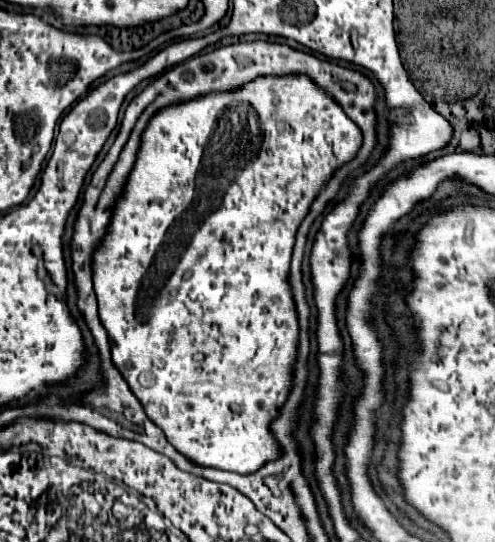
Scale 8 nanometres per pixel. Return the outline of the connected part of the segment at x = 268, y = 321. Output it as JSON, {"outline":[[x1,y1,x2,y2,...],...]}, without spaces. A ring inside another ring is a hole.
{"outline":[[261,76,249,84,245,84,243,88,235,90,235,92,213,92,213,94,207,94,207,96,201,96,201,98,195,98,191,102,185,102,185,104,175,104,175,106,169,106,169,108,163,108,161,112,157,112,153,116,153,120,149,122,147,130,143,132,143,140,141,140,141,148,139,148,139,154,137,154,137,164,133,168,133,172,129,174,129,180,127,180,127,186,121,194,121,198,117,200,117,208,113,212,113,218,111,218,111,224,107,228,107,236,103,238,103,244,101,248,95,252,93,256,93,284,95,284,95,294,99,298,99,318,101,318,101,324,105,326,107,334,109,334,109,342,111,342,111,356,113,356,113,362,115,366,119,368,119,372,123,374,123,378,127,380,127,384,131,386,133,394,141,400,143,408,145,408,145,414,165,432,167,440,181,452,185,454,187,458,191,458,193,462,201,464,201,466,211,466,211,468,219,468,219,470,229,470,229,472,237,472,237,474,253,474,257,472,265,462,269,460,275,460,281,456,281,448,279,444,275,442,273,434,269,432,269,422,279,414,277,410,283,406,283,402,287,400,289,396,289,388,291,388,291,364,295,362,295,356,297,356,297,336,299,336,299,324,297,324,297,312,295,312,295,304,293,304,293,298,291,298,291,288,287,284,287,278,289,278,289,262,291,262,291,250,293,250,293,244,295,244,295,232,301,224,301,220,307,216,309,212,309,206,311,202,315,200,315,196,319,194,319,190,325,186,325,180,331,178,331,174,345,162,349,162,357,150,361,148,361,130,357,128,355,122,351,122,345,112,341,110,339,104,335,104,321,88,317,88,307,76]]}

